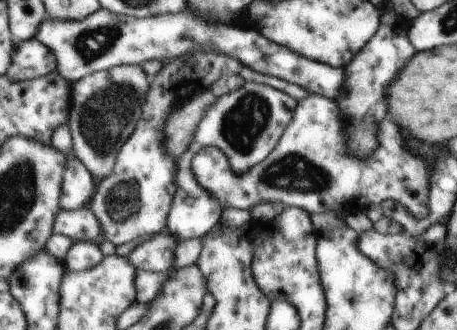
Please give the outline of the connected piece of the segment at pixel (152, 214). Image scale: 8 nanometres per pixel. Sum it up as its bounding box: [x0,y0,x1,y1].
[90,50,310,245]

